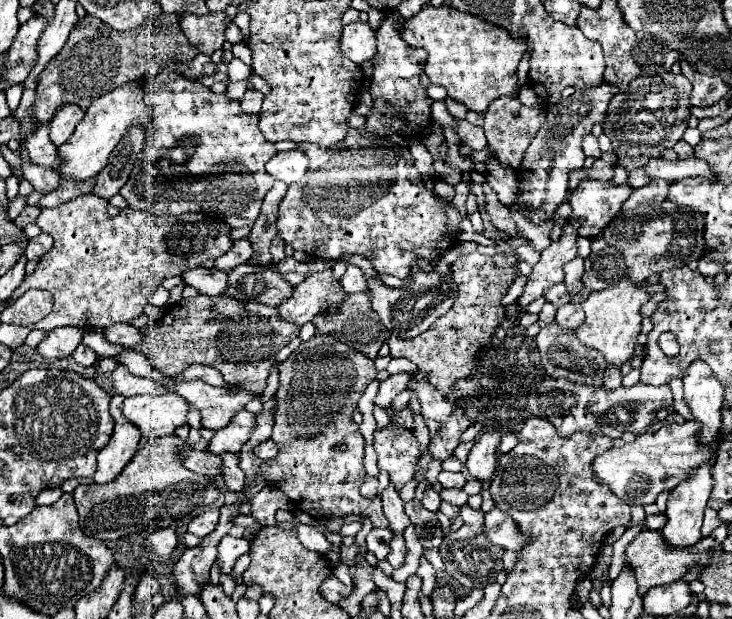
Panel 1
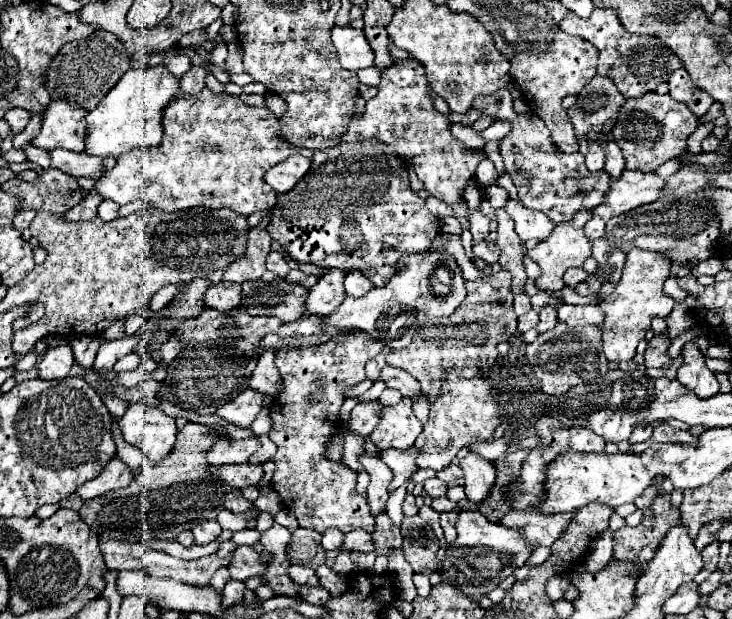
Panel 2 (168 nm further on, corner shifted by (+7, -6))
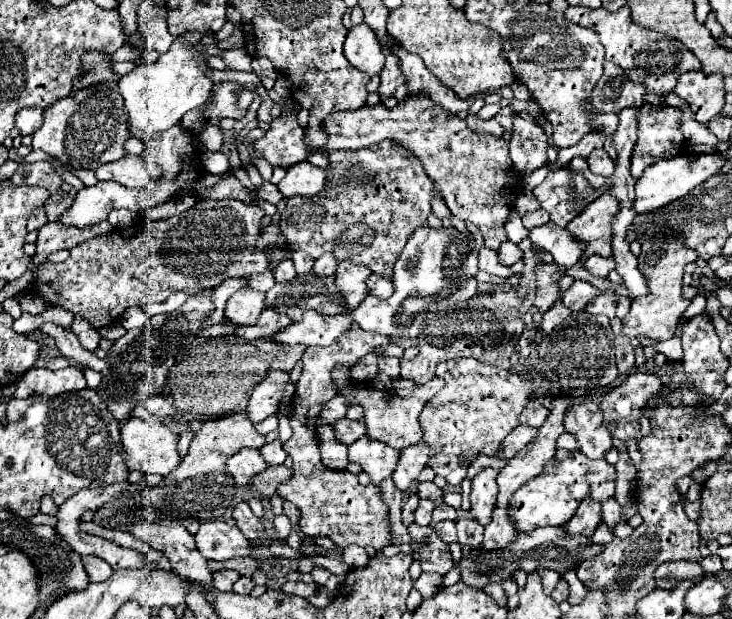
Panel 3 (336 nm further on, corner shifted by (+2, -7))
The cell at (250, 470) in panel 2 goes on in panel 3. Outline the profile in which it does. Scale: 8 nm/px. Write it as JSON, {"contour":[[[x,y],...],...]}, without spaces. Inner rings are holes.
{"contour":[[[269,466],[263,474],[253,478],[253,486],[263,496],[273,496],[277,492],[277,486],[281,482],[287,482],[291,476],[293,476],[293,470],[287,466]]]}

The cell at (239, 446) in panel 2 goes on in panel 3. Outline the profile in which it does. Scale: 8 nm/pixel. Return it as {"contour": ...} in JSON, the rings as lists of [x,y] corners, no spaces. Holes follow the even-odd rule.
{"contour":[[[245,448],[227,460],[227,468],[235,478],[235,486],[249,486],[257,474],[267,470],[259,450]]]}

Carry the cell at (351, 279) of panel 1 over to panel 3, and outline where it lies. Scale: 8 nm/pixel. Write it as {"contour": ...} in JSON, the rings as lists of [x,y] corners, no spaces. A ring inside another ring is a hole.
{"contour":[[[373,274],[373,276],[367,280],[367,286],[369,286],[369,290],[371,290],[373,296],[383,298],[383,300],[393,294],[393,282],[391,282],[391,278],[381,278],[381,276]]]}

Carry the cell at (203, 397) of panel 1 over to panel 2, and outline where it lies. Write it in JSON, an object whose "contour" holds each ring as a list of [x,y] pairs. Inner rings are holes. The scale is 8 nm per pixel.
{"contour":[[[246,389],[236,397],[232,397],[228,403],[216,407],[216,415],[230,425],[250,427],[260,409],[262,409],[262,393]]]}

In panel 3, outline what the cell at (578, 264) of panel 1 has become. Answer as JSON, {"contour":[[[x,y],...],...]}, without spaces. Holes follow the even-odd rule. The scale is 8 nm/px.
{"contour":[[[589,256],[587,260],[585,260],[585,266],[587,266],[587,270],[591,272],[591,274],[595,274],[595,276],[607,276],[611,270],[615,270],[615,260],[609,256],[609,258],[603,258],[603,256]]]}

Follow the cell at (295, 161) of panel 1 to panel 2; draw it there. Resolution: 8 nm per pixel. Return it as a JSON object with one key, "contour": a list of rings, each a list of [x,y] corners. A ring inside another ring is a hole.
{"contour":[[[292,155],[284,161],[280,161],[278,165],[274,165],[266,175],[264,181],[278,193],[286,193],[290,191],[310,169],[310,159],[302,157],[302,155]]]}

